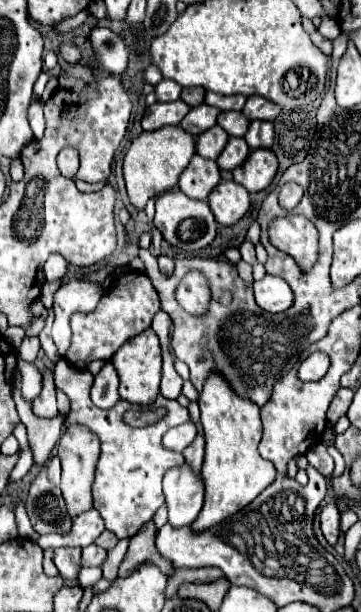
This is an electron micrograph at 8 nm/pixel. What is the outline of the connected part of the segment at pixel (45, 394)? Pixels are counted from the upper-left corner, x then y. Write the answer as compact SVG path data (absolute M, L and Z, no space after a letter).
M44 368L42 370L42 392L32 404L32 412L36 416L54 418L58 414L56 410L56 386L54 386L54 370Z

